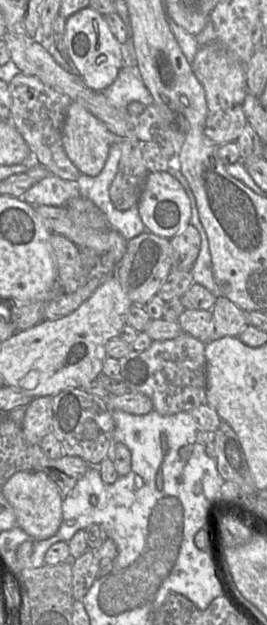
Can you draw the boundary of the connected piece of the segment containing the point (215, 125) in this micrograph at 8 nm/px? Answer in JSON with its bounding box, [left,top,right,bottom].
[204,105,248,146]

